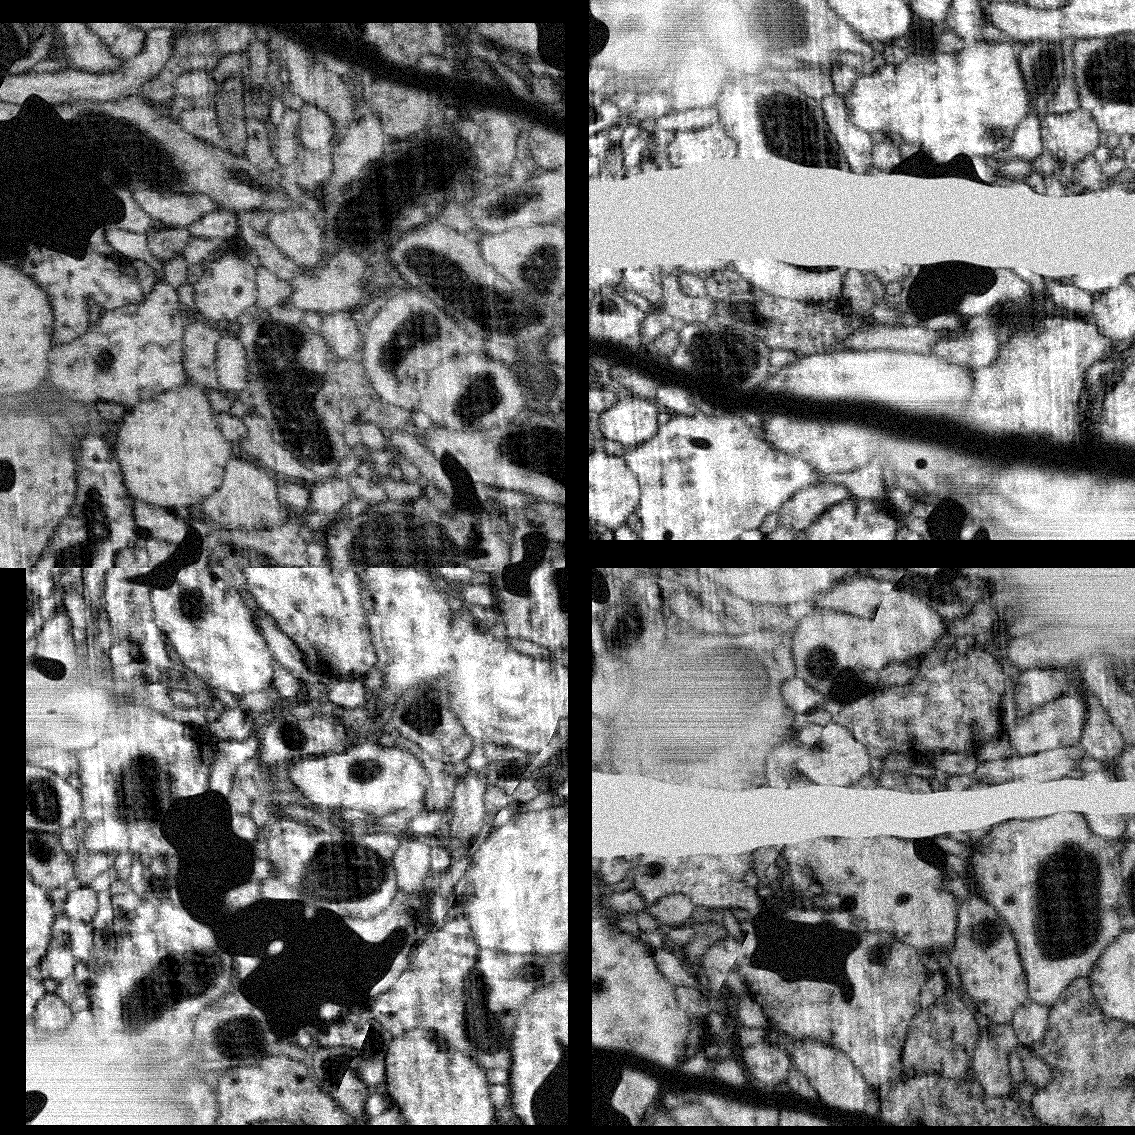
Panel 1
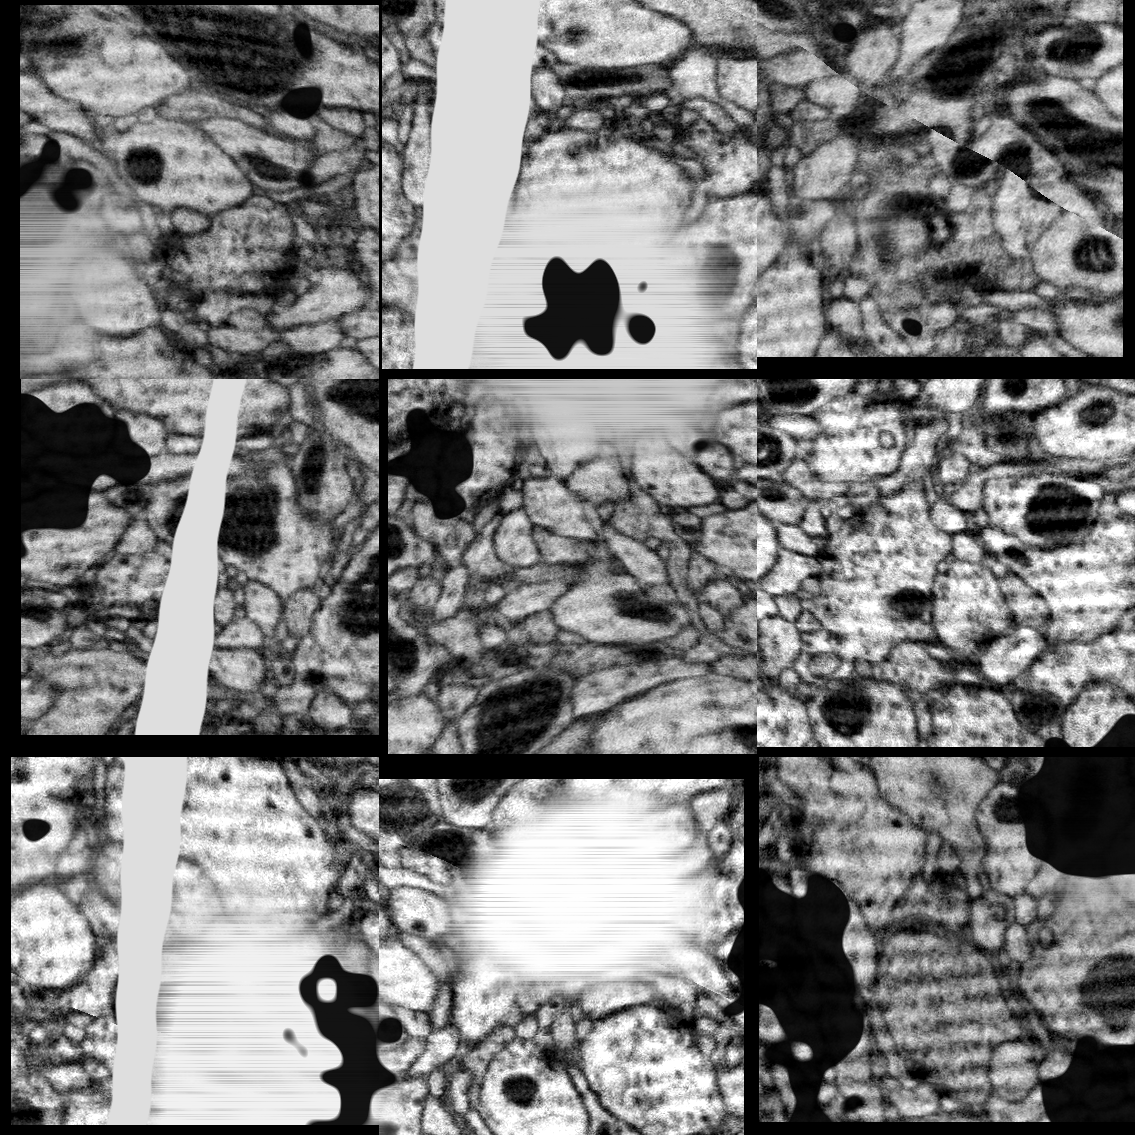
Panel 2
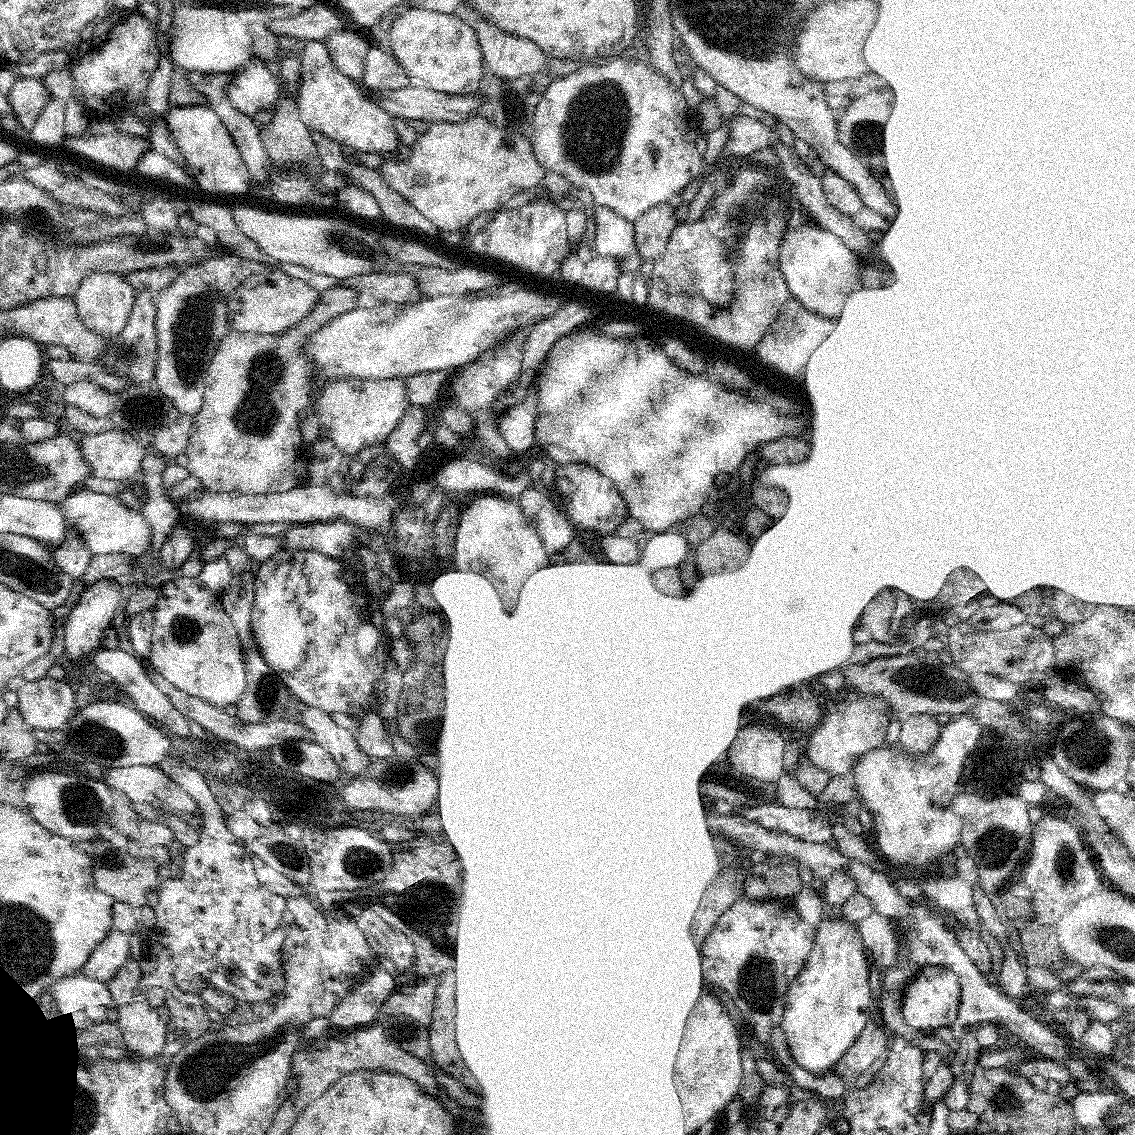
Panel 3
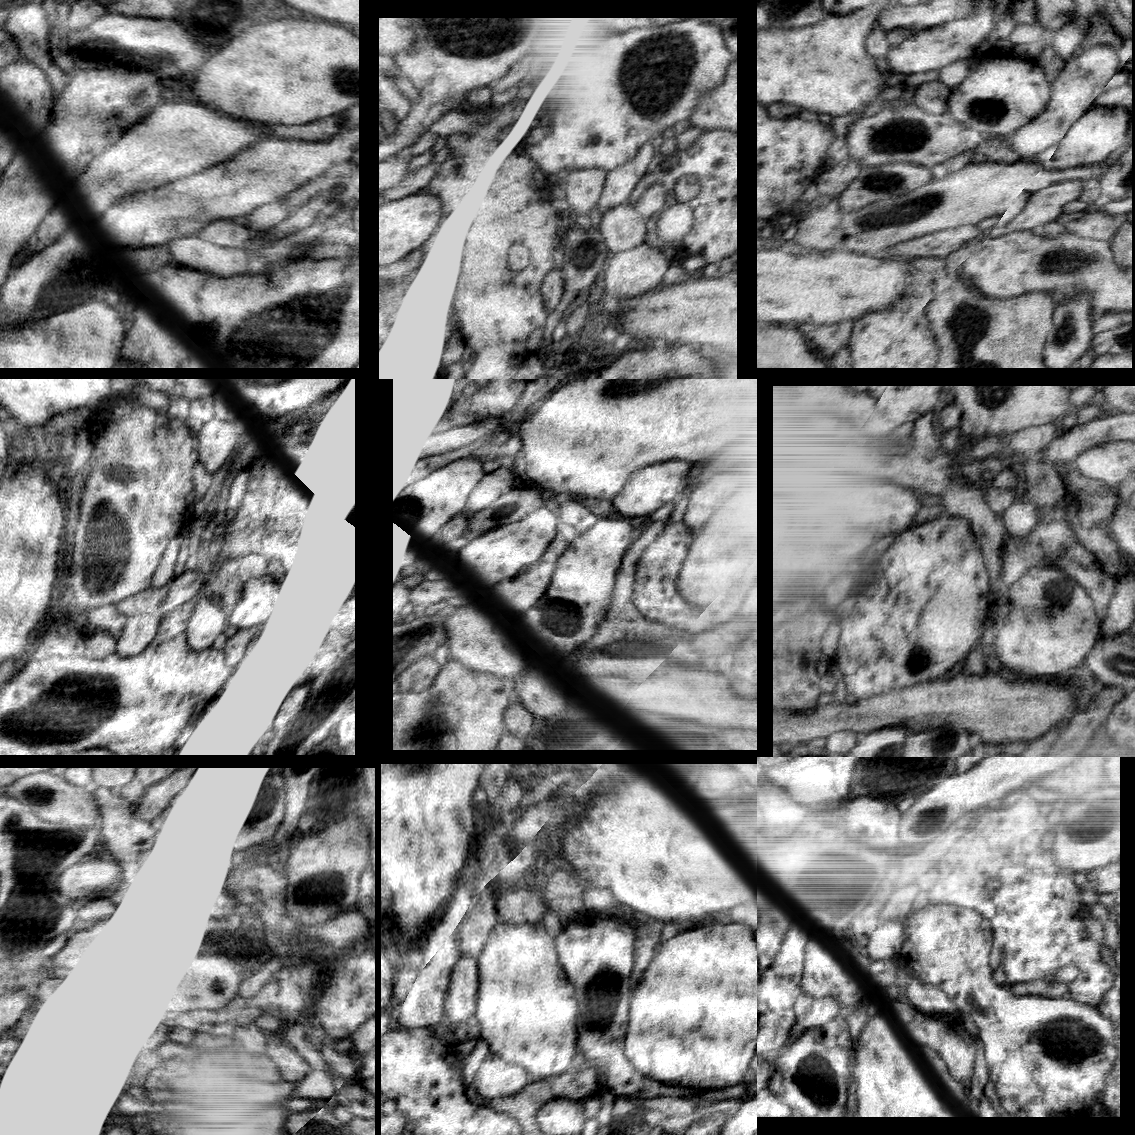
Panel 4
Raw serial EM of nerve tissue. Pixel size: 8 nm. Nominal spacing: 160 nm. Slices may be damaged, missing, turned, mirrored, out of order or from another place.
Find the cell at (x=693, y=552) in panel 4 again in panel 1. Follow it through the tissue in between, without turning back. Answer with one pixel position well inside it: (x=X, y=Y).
(x=1051, y=481)

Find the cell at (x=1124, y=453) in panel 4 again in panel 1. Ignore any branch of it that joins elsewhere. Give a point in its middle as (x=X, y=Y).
(x=605, y=486)

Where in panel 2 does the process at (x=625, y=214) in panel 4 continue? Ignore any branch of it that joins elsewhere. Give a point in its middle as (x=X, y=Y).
(x=243, y=633)

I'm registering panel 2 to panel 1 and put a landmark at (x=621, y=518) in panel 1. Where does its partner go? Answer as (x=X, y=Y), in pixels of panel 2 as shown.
(x=401, y=1003)

